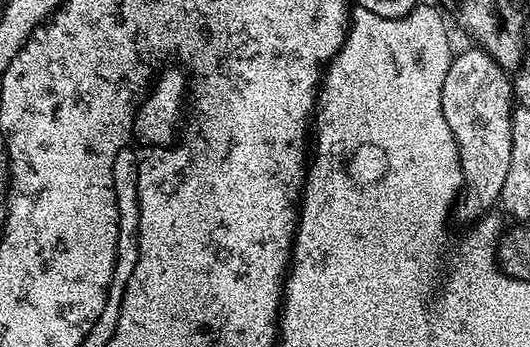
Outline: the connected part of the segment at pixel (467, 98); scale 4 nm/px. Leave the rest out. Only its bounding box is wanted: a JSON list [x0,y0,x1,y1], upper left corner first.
[441,47,513,223]

